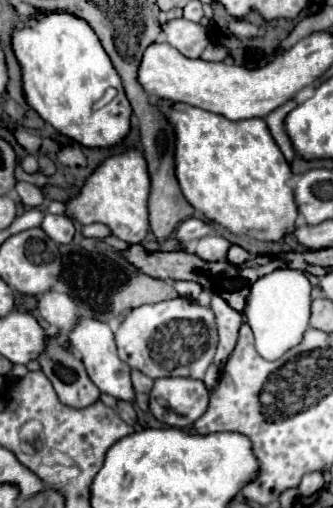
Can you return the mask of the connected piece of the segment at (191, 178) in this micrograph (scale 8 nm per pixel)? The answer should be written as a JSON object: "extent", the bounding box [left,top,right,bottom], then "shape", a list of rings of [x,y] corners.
{"extent":[166,102,298,242],"shape":[[[182,102],[174,104],[166,116],[176,128],[176,178],[182,194],[194,206],[194,210],[204,214],[210,222],[224,226],[228,232],[244,234],[258,242],[280,242],[286,234],[294,232],[298,206],[288,184],[290,176],[294,174],[262,118],[232,122],[220,114],[212,114]]]}

